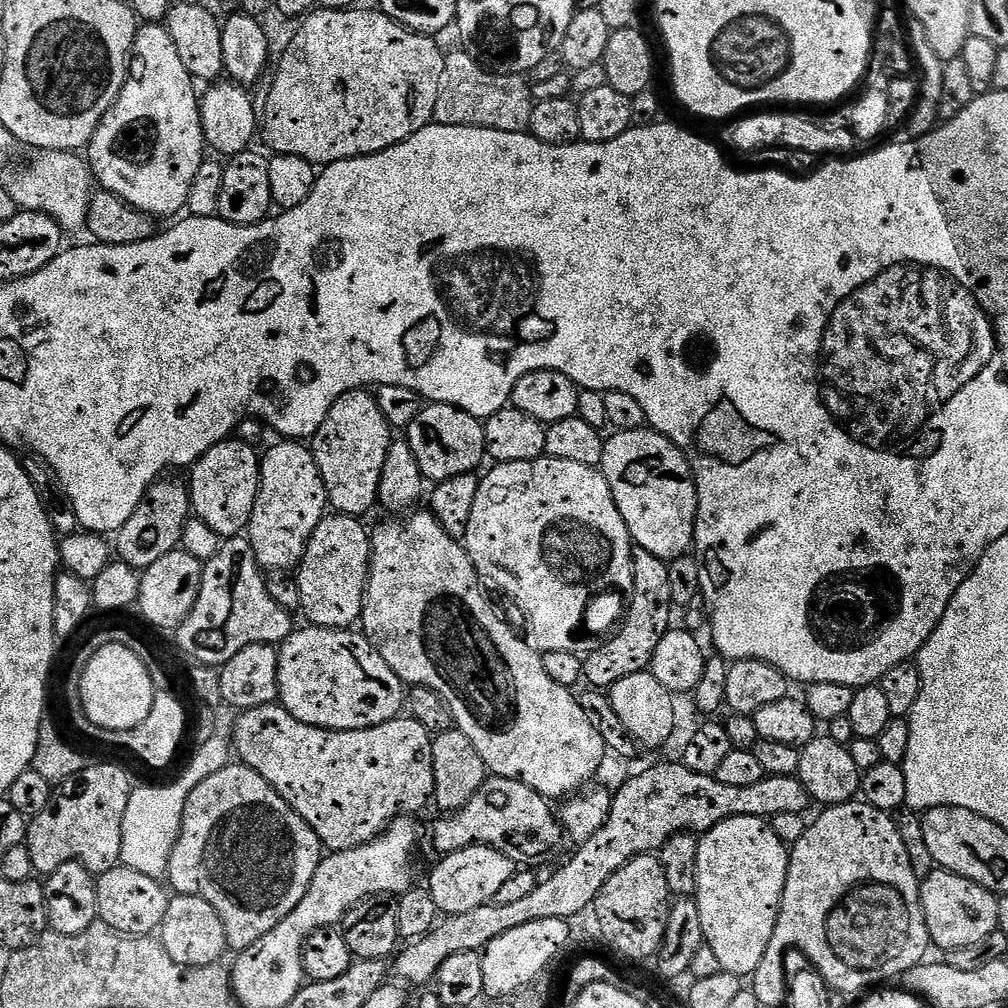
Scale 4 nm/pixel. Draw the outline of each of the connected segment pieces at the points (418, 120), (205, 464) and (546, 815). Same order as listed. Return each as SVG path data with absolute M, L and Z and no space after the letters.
M353 7L351 10L320 8L308 12L303 17L300 29L296 37L288 44L280 65L276 68L276 77L272 80L272 89L268 92L268 101L262 104L262 132L268 135L268 144L273 153L281 156L297 156L308 160L313 166L327 166L339 160L352 160L356 156L372 156L376 152L386 150L406 138L410 138L418 130L433 123L434 106L438 102L438 94L446 79L444 72L444 56L440 48L435 44L433 37L428 34L421 34L405 28L404 25L396 23L386 13L368 8Z
M229 438L214 445L212 449L195 464L191 465L192 484L190 495L192 508L200 515L200 520L220 538L239 537L252 520L252 511L260 494L261 453L256 453L252 444L244 440Z
M490 776L456 814L437 822L434 846L439 855L445 856L461 852L472 844L490 845L513 862L529 860L532 864L544 864L548 860L548 840L554 839L558 832L557 817L548 808L551 808L549 801L530 790L530 786L516 779Z

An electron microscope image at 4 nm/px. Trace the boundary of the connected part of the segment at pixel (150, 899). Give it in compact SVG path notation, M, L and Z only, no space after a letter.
M117 866L103 873L95 881L99 919L122 936L151 937L164 923L170 899L165 885L156 880L159 879L155 875L139 872L131 866Z

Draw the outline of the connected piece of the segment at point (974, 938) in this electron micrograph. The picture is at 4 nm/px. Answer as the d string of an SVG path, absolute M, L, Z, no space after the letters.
M937 867L927 877L923 877L920 886L920 905L926 918L928 939L933 945L956 952L959 948L972 948L980 944L991 932L997 931L1000 923L1000 901L997 893L970 882L958 874Z

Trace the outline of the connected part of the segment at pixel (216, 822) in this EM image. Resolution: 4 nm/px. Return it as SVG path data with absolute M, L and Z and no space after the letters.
M226 770L218 771L203 780L190 794L188 805L184 807L184 817L180 827L180 837L171 856L168 857L166 869L167 883L172 883L171 891L182 896L198 896L210 902L212 908L222 918L224 936L232 948L252 950L265 936L271 934L286 917L306 898L316 877L316 870L322 859L322 845L314 830L310 836L296 836L300 832L298 824L282 824L280 796L272 795L269 789L260 786L256 796L248 784L240 784L236 792L244 796L239 800L230 789L226 788Z

